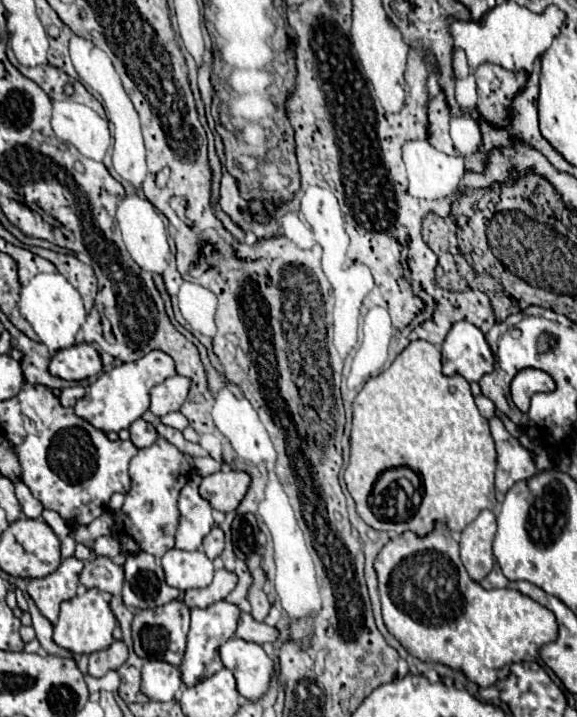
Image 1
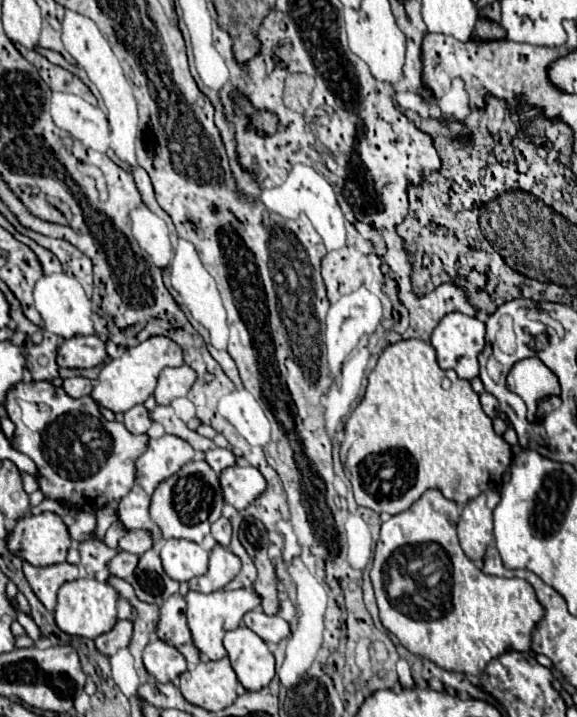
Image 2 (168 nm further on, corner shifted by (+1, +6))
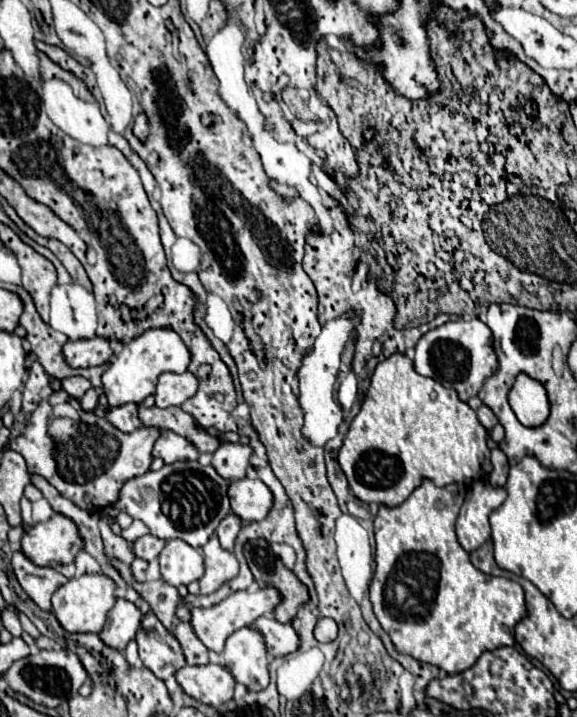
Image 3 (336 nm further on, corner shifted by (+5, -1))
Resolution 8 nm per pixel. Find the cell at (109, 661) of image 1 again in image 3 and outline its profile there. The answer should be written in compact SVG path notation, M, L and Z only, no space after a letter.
M119 599L115 607L109 611L109 619L99 637L107 647L123 651L127 643L135 639L139 625L141 625L141 611L133 603Z

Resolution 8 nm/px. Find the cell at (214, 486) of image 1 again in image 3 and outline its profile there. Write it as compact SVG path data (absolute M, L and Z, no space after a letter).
M237 479L229 485L231 511L243 521L259 521L273 505L273 495L259 479Z

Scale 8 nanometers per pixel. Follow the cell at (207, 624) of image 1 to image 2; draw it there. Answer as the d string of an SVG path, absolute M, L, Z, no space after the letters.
M239 588L239 590L231 590L231 592L217 590L211 594L201 594L201 592L189 590L185 600L187 600L187 620L189 620L189 628L191 628L195 646L209 660L221 660L223 656L227 656L227 650L223 648L223 634L227 630L237 628L239 622L243 620L243 616L261 604L261 596L247 588Z

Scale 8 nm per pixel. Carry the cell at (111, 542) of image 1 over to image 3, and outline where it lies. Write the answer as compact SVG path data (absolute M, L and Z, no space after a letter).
M143 535L143 537L139 537L137 541L131 543L131 551L133 551L133 555L149 562L150 580L146 580L143 583L166 583L162 580L158 560L163 545L165 545L165 541L157 539L157 537L153 537L153 535Z

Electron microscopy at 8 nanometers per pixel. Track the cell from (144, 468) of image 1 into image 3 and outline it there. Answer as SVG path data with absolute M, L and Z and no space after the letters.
M161 431L161 437L153 447L153 457L159 457L165 465L169 465L175 461L195 461L199 453L185 437L173 431Z

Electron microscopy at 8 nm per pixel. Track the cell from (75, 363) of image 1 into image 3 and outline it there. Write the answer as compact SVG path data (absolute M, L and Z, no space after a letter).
M101 337L93 339L79 339L79 341L67 341L63 345L63 355L69 367L79 369L79 367L99 367L105 365L111 359L111 349L109 341Z

